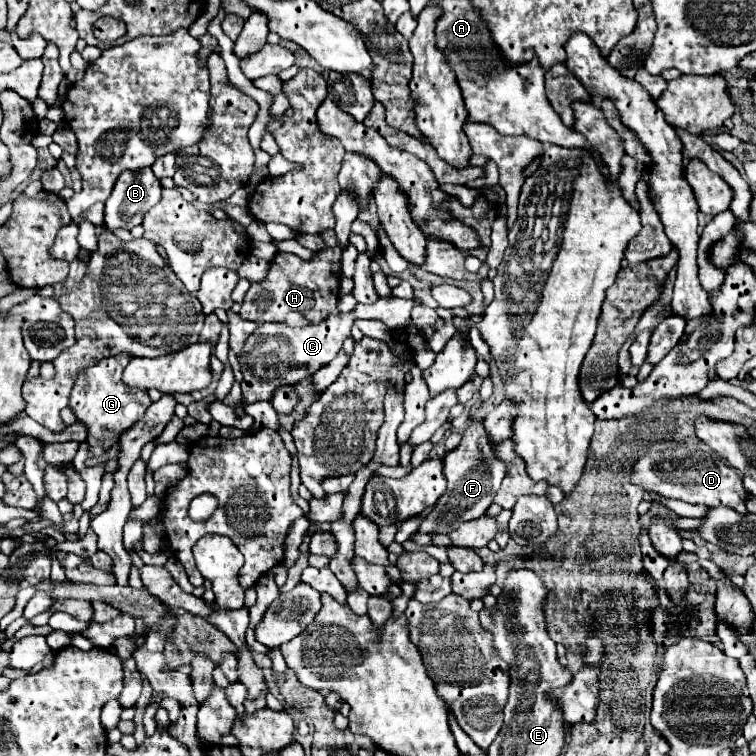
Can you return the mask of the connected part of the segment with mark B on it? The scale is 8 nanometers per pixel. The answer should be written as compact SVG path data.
M143 168L143 170L139 170L139 172L125 170L125 172L117 178L109 200L105 202L105 226L107 226L107 230L115 230L115 228L131 230L133 226L141 224L143 216L145 216L159 200L161 200L161 182L159 182L159 178L155 178L155 174L153 174L151 168Z

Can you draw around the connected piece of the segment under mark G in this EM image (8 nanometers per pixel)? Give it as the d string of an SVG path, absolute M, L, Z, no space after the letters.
M115 354L109 358L103 358L95 366L83 370L73 386L69 406L75 410L77 420L85 422L89 428L89 446L93 456L103 454L111 444L117 442L119 434L127 428L131 428L135 422L139 422L145 414L145 410L151 406L151 398L147 390L143 388L131 388L121 380L123 366L127 366L129 356L127 354Z

